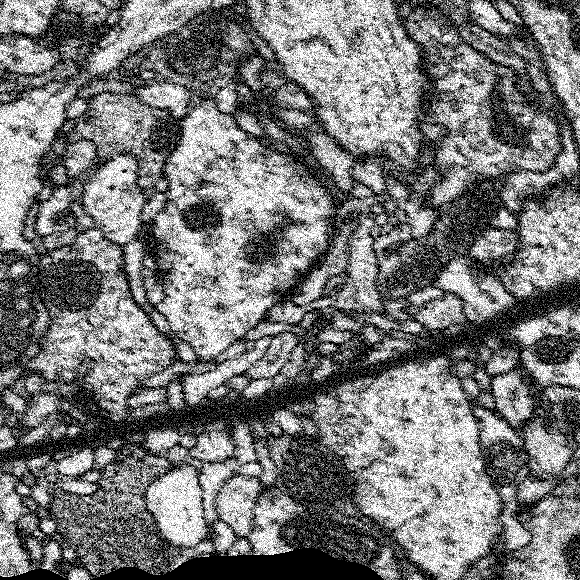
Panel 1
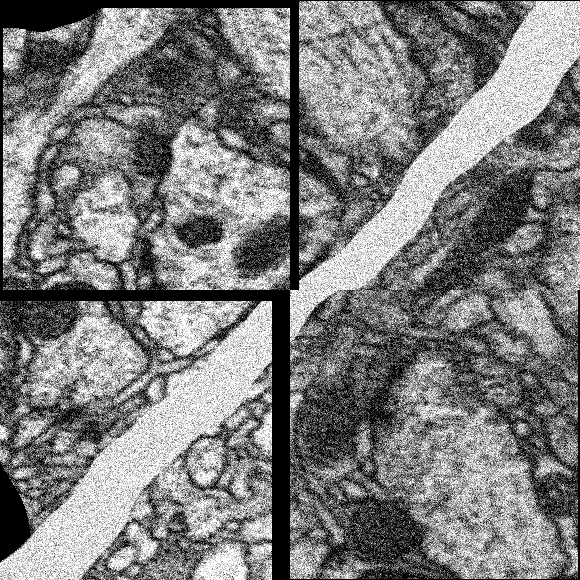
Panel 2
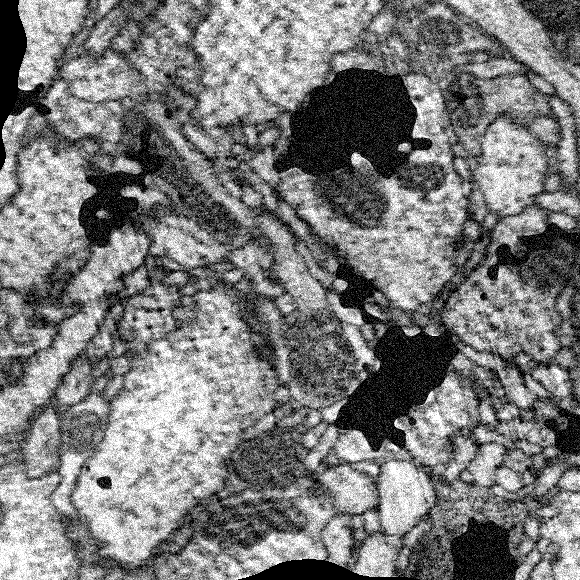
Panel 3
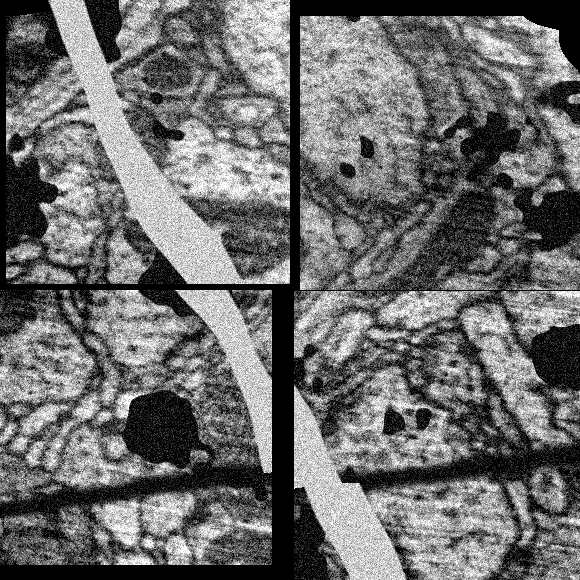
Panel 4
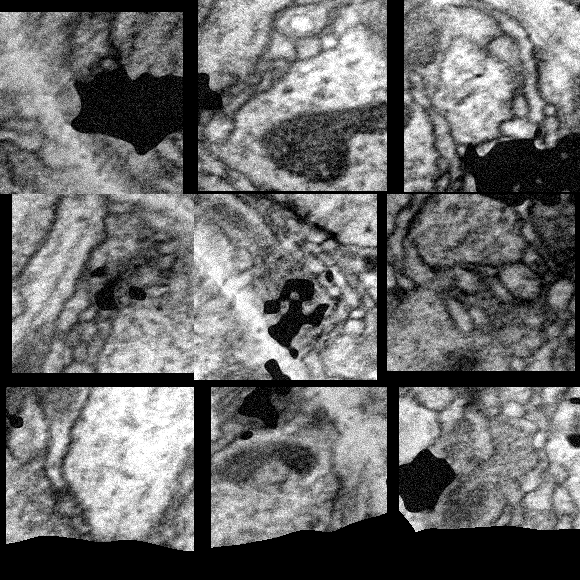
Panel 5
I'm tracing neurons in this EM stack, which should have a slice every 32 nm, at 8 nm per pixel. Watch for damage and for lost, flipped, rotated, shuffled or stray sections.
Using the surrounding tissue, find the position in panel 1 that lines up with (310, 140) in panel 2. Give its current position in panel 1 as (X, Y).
(313, 138)

